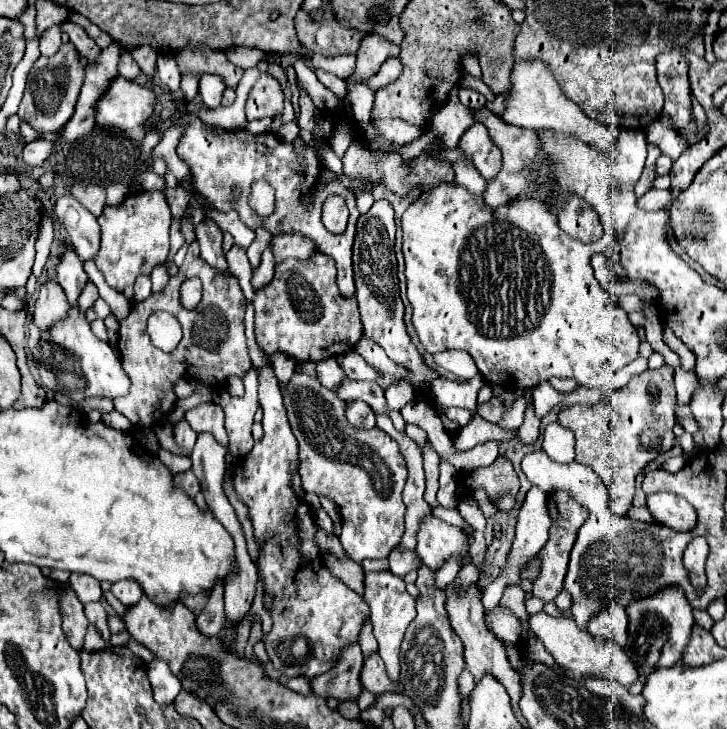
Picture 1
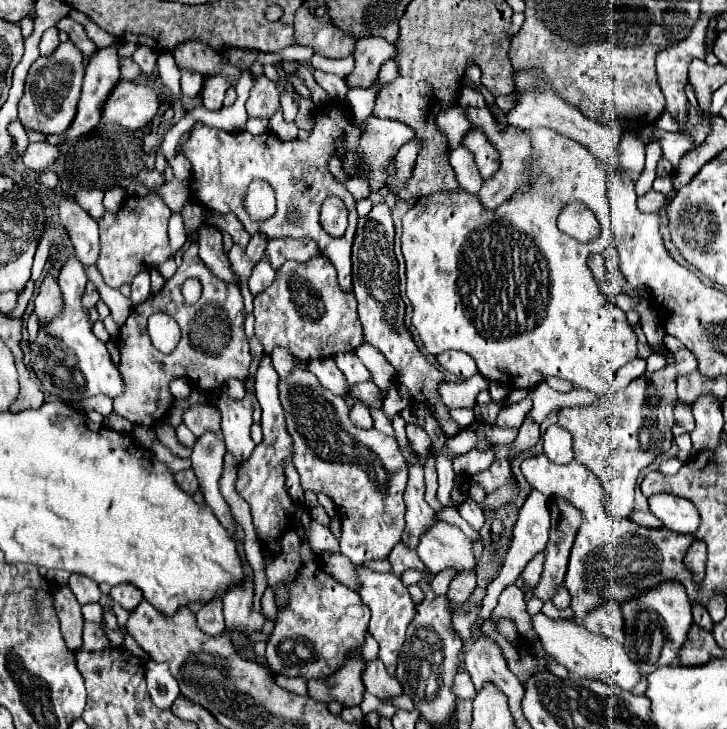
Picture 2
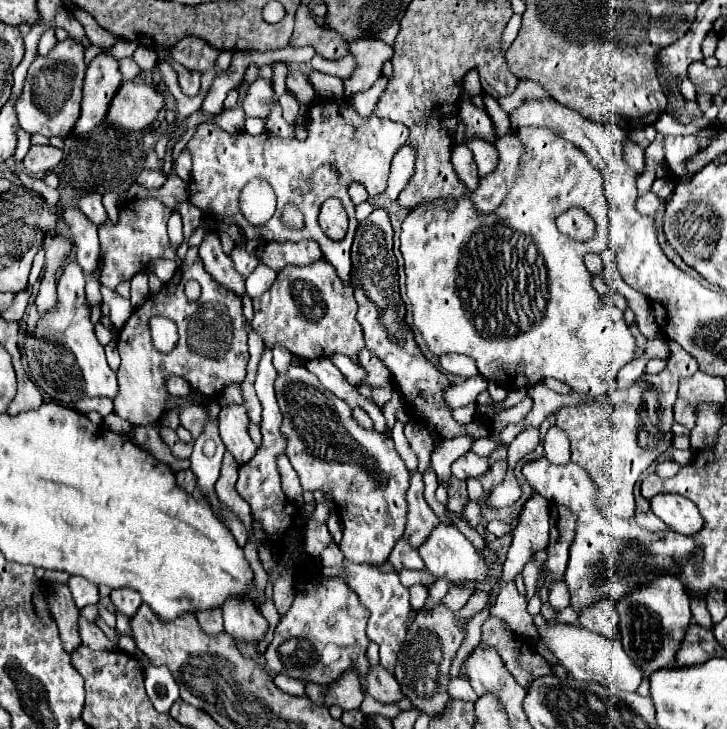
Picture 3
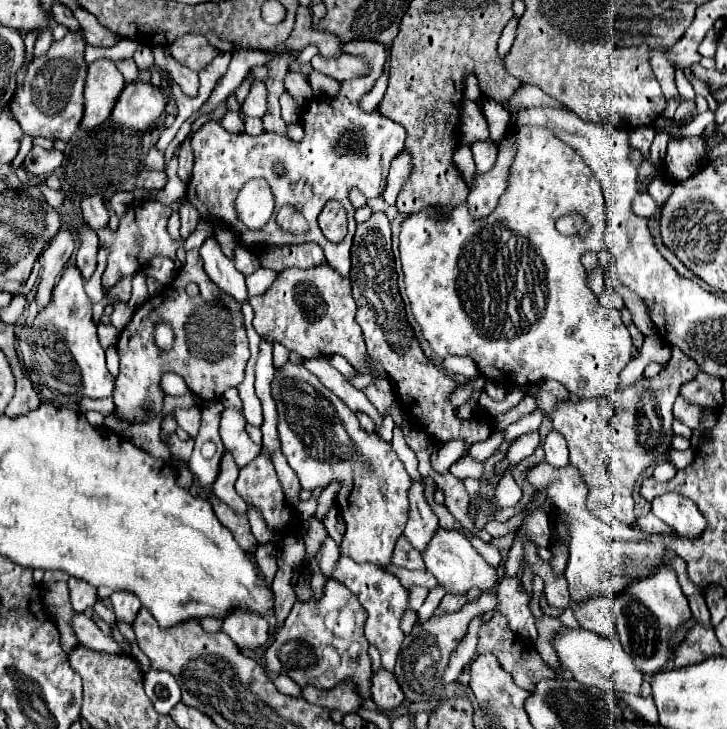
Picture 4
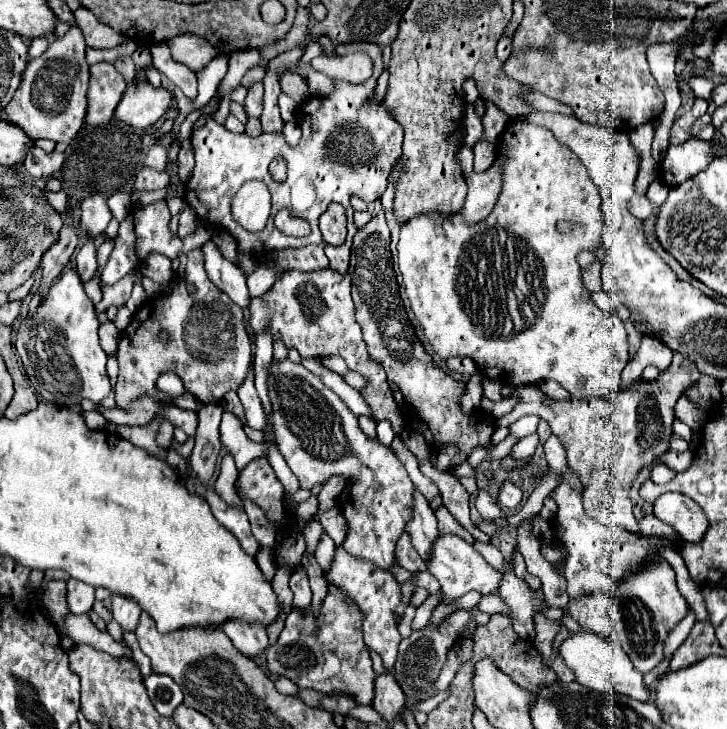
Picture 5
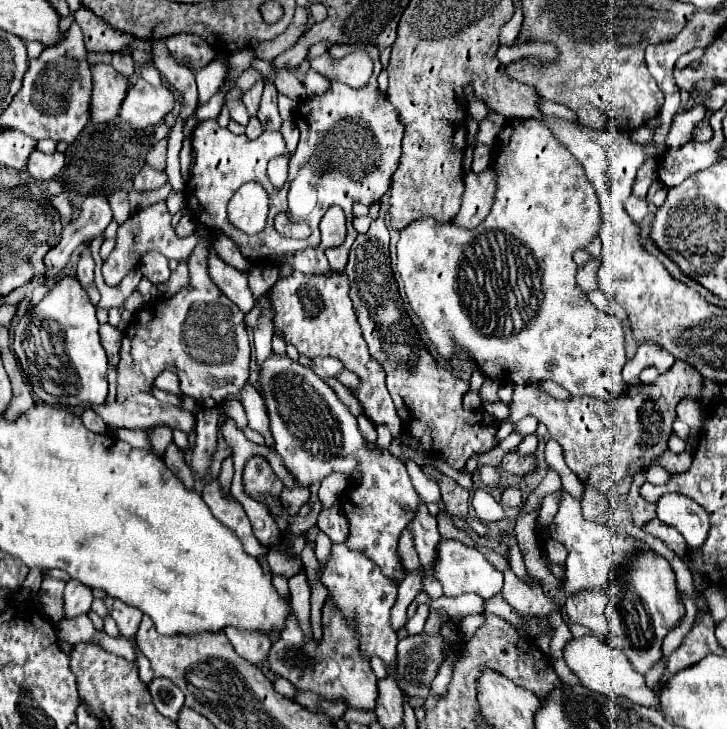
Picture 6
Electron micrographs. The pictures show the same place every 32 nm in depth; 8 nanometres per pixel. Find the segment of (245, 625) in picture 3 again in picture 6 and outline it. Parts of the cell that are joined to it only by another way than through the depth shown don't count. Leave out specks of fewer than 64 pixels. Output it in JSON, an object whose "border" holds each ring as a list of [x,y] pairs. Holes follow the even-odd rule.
{"border":[[[228,628],[226,636],[230,638],[240,658],[244,658],[256,668],[264,668],[264,662],[268,660],[268,652],[272,646],[272,642],[266,636],[260,636],[260,632],[236,632],[234,628]]]}

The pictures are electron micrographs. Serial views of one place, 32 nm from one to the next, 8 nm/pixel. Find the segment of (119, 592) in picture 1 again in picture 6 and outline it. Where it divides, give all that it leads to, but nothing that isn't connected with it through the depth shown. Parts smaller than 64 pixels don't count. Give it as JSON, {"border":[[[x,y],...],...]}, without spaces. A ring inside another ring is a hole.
{"border":[[[116,600],[110,614],[112,614],[112,618],[118,624],[120,636],[124,636],[124,638],[136,638],[136,632],[138,632],[140,620],[142,620],[142,612],[138,608],[128,608],[126,604],[120,604]]]}

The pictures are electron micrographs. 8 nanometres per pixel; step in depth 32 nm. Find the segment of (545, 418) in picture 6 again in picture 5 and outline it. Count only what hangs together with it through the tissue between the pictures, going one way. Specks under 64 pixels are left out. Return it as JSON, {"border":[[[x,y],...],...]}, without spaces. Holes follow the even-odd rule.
{"border":[[[674,356],[670,368],[664,370],[654,382],[646,384],[646,382],[640,380],[638,384],[632,384],[630,388],[622,390],[612,400],[600,400],[600,398],[576,400],[576,398],[572,398],[572,400],[545,402],[543,400],[544,394],[540,388],[535,384],[528,384],[516,388],[518,402],[516,402],[516,406],[512,408],[512,412],[508,416],[498,420],[498,424],[508,426],[508,424],[514,424],[518,418],[532,414],[546,420],[552,434],[558,436],[558,440],[566,448],[568,468],[572,468],[578,474],[580,482],[584,484],[584,506],[588,508],[588,516],[596,518],[600,522],[606,522],[606,524],[614,522],[616,526],[622,526],[624,530],[634,532],[634,530],[638,530],[638,522],[636,522],[636,518],[632,514],[628,488],[630,488],[632,480],[636,478],[638,470],[650,466],[652,462],[656,462],[668,450],[668,440],[672,436],[672,422],[674,422],[674,404],[688,388],[692,388],[698,382],[698,378],[700,378],[700,372],[696,370],[696,366],[690,360]]]}

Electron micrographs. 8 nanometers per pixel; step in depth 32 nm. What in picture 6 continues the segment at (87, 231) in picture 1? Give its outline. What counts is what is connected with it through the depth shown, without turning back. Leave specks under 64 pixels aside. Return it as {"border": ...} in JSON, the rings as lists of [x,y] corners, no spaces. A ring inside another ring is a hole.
{"border":[[[84,248],[80,262],[78,262],[76,278],[80,280],[80,284],[87,289],[94,281],[95,262],[90,256],[90,248]]]}

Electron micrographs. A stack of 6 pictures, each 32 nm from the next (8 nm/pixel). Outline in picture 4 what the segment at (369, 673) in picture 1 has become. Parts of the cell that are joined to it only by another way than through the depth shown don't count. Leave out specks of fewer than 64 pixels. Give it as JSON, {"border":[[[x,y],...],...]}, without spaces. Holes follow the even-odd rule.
{"border":[[[380,670],[372,676],[372,700],[382,712],[390,712],[404,702],[404,692],[400,690],[394,674]]]}

